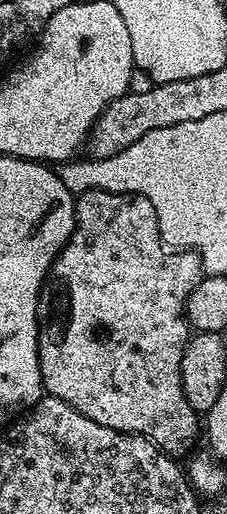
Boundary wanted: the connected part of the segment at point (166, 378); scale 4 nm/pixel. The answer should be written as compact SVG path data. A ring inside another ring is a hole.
M103 189L79 193L74 202L74 219L74 233L58 252L58 257L50 268L50 275L42 284L38 296L38 358L42 388L49 396L59 397L64 403L68 403L68 407L80 411L80 415L88 415L92 423L100 423L100 427L112 427L121 433L146 437L163 453L168 453L175 459L182 459L182 456L185 458L195 448L193 445L197 443L198 437L200 441L200 415L191 407L188 399L184 399L180 363L184 359L184 347L192 336L190 322L186 319L186 300L203 279L202 260L193 251L168 251L167 246L162 243L152 203L138 193L109 193Z

